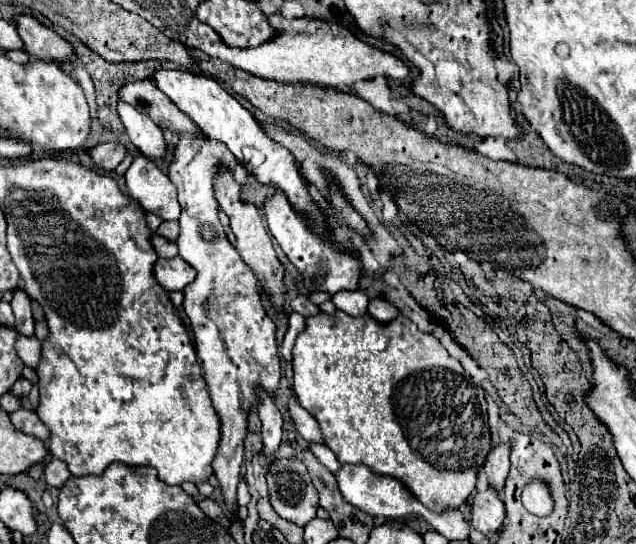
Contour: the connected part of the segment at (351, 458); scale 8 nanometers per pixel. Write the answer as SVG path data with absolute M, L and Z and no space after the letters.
M320 311L318 315L312 315L306 319L306 329L298 335L296 345L292 349L292 357L294 357L292 359L292 365L294 365L292 391L294 391L296 399L300 401L300 407L306 409L308 413L312 413L312 417L316 417L320 431L324 433L326 445L334 451L334 455L338 457L340 463L366 465L376 475L388 475L388 477L398 479L400 483L404 483L404 487L418 501L422 501L424 507L428 507L430 511L436 511L436 513L444 513L448 509L460 509L468 501L468 497L476 489L478 469L484 465L484 459L492 449L484 389L472 381L470 373L460 365L460 361L450 357L450 353L440 345L440 341L434 335L420 331L416 327L416 323L412 323L410 319L406 319L402 315L398 315L396 319L392 319L388 323L380 323L378 319L374 319L368 313L362 317L350 317L344 311L336 311L332 315Z

